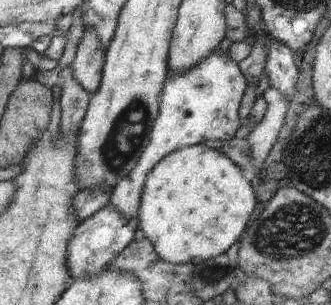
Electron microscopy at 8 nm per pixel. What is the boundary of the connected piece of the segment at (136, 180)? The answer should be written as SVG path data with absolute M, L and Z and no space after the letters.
M214 50L187 72L168 70L167 81L159 97L159 112L149 144L134 169L112 189L109 204L127 220L139 215L141 195L146 176L156 164L173 151L203 144L205 141L230 141L241 126L238 118L240 101L246 91L247 79L227 52Z

